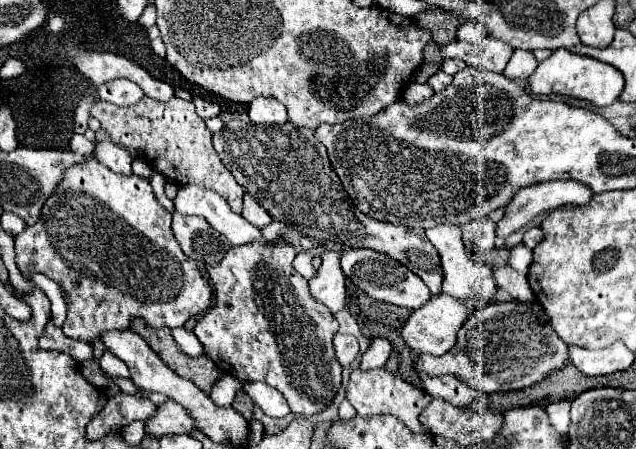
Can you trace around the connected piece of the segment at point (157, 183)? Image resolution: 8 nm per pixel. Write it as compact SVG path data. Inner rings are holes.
M152 169L152 173L150 173L150 185L152 185L152 189L154 189L154 195L156 195L158 203L160 203L164 209L168 209L168 213L172 213L172 211L174 211L174 205L172 205L172 201L170 201L170 199L166 197L166 193L164 193L164 185L166 185L164 175L160 175L156 169Z

